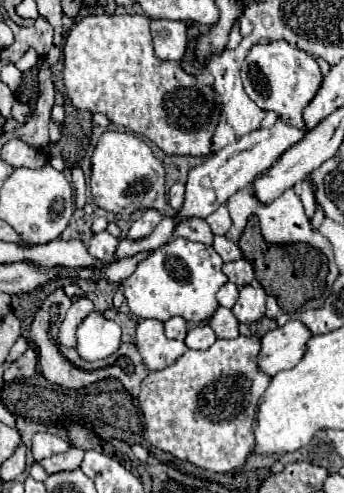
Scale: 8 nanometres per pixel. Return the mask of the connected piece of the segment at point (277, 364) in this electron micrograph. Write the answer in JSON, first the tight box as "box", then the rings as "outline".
{"box":[258,321,312,375],"outline":[[[288,321],[282,327],[268,331],[260,339],[258,369],[266,375],[276,375],[284,369],[292,369],[306,351],[306,341],[312,333],[300,321]]]}

